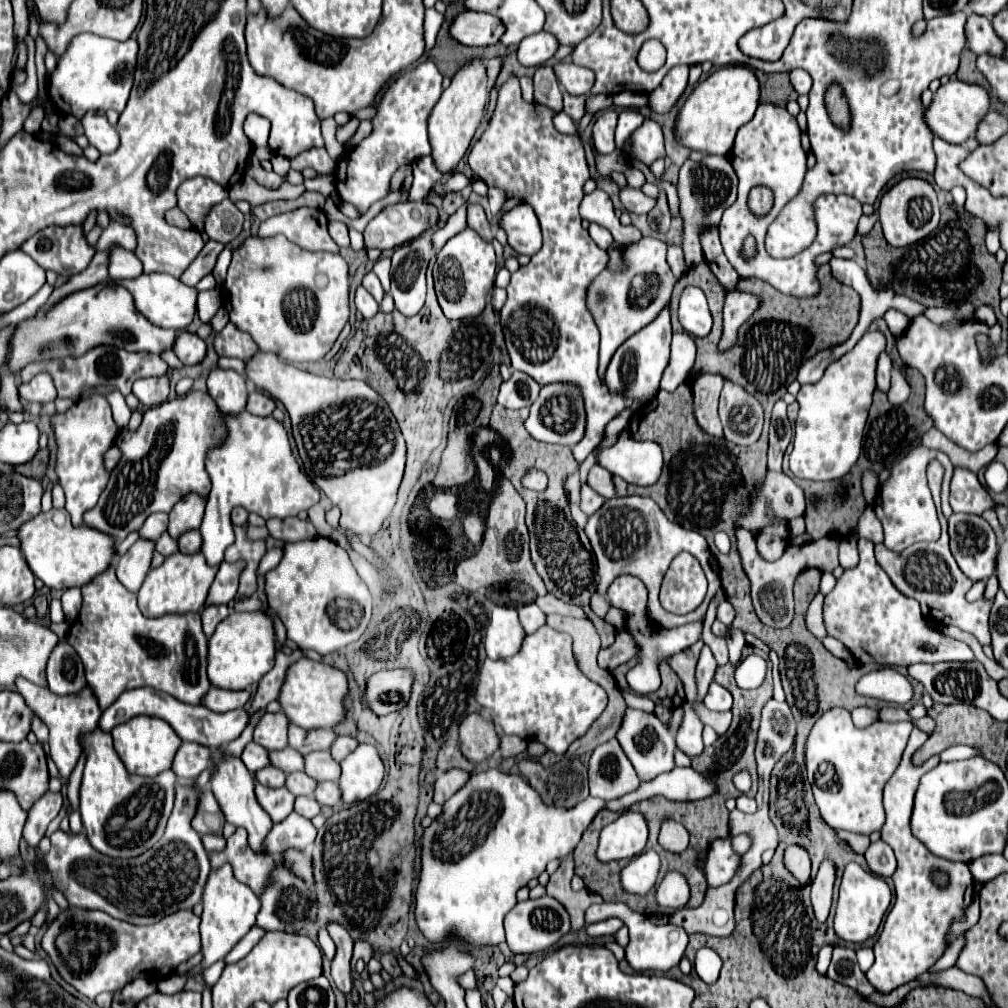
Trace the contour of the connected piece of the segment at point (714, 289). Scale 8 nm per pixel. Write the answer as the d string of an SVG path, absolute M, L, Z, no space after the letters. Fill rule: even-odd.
M705 262L693 266L685 274L685 282L699 286L705 292L713 314L713 330L707 338L695 340L697 360L691 370L691 380L695 380L699 374L719 374L723 378L731 378L731 382L743 386L749 394L757 394L757 390L761 390L761 384L791 384L797 376L797 370L809 356L847 340L859 320L861 300L855 294L855 290L837 282L827 264L819 268L819 280L821 292L815 298L791 298L781 294L767 282L757 280L757 294L763 298L763 304L751 316L751 320L743 324L743 328L739 330L739 344L733 346L729 352L721 354L717 350L717 345L723 332L722 311L725 290L715 280Z

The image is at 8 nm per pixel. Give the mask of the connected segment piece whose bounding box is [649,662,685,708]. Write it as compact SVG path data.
M661 662L659 664L659 670L661 670L661 688L657 692L653 692L649 698L655 702L655 704L661 704L661 706L667 706L667 708L677 708L683 704L685 700L685 692L683 692L683 682L681 678L671 670L671 666L667 662Z

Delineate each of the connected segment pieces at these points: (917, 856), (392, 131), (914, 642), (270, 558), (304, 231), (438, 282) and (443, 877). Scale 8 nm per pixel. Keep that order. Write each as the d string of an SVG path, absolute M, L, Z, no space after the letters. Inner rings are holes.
M915 728L911 732L909 744L903 752L903 760L883 790L883 806L885 806L887 820L883 824L881 838L895 852L897 870L893 874L895 904L885 918L885 926L883 926L883 932L879 934L879 940L873 946L875 964L867 972L869 982L879 992L891 992L893 988L905 982L911 982L919 974L927 972L937 962L937 958L943 956L947 948L947 930L951 930L951 922L955 922L955 918L963 918L963 910L967 910L967 906L973 900L973 876L967 864L935 858L919 840L913 838L909 828L913 796L917 792L919 780L925 772L929 772L931 768L939 764L939 756L931 756L919 768L911 764L911 754L917 748L921 748L925 740L927 740L927 734L923 734L921 730ZM935 870L945 872L949 876L949 884L939 886L933 880ZM965 900L967 900L967 906L965 906Z
M433 62L403 72L383 94L383 100L377 106L377 116L373 118L373 132L337 162L337 194L343 202L353 204L359 214L365 214L371 204L389 196L391 178L401 162L413 162L413 158L431 154L427 142L427 116L443 92L441 82L443 76Z
M859 538L857 542L859 548L859 564L851 570L845 570L843 576L837 580L837 586L825 596L825 626L829 636L839 638L855 656L855 660L861 664L863 662L863 652L873 656L873 662L877 664L887 664L887 666L911 666L917 662L947 662L947 660L957 660L957 662L971 662L975 660L973 650L959 640L953 640L937 630L931 630L925 626L925 618L921 616L919 604L913 598L907 598L895 590L893 582L887 578L885 570L877 564L873 556L873 542L867 538Z
M273 548L268 550L259 564L257 575L265 575L269 570L275 568L279 564L282 556L283 548Z
M297 208L293 212L283 212L267 218L259 226L259 236L283 234L287 240L303 246L307 250L339 252L339 246L327 234L327 216L323 210Z
M465 228L463 232L453 236L437 254L437 260L433 266L435 292L443 314L449 320L479 316L485 310L487 296L495 286L495 274L497 274L495 250L489 242L483 242L479 234L475 234L475 230L471 228Z
M673 768L673 772L661 774L653 782L643 782L643 786L637 792L631 792L617 800L603 802L599 798L589 796L587 800L567 810L559 806L547 806L543 798L539 798L539 792L519 774L505 774L501 770L471 774L469 782L445 802L443 814L429 828L425 828L425 834L421 838L423 864L421 864L421 880L415 894L417 924L431 942L443 942L451 934L471 948L481 944L501 944L505 942L503 918L517 904L515 896L517 890L529 884L531 878L537 878L545 870L547 862L571 854L579 844L587 826L601 810L625 812L635 802L653 796L665 796L667 800L675 802L703 800L713 796L717 790L719 784L711 776L697 772L693 768Z

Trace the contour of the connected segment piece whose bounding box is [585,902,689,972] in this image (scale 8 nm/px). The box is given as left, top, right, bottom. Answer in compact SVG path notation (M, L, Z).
M624 903L593 904L587 908L585 920L587 920L587 924L593 924L599 920L607 920L611 916L621 918L625 922L625 926L629 928L631 942L625 948L625 958L633 970L637 970L637 972L667 972L667 970L679 966L681 958L685 956L685 948L689 944L689 936L681 926L673 926L673 924L661 926L651 920L645 920L645 918L641 918L641 914L629 910Z

